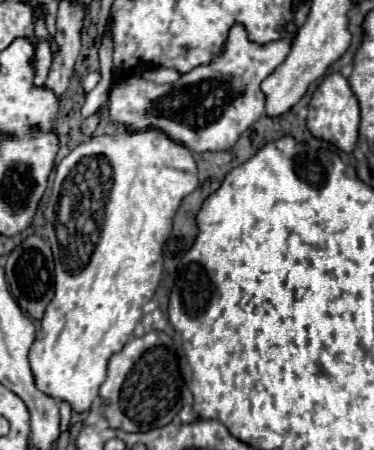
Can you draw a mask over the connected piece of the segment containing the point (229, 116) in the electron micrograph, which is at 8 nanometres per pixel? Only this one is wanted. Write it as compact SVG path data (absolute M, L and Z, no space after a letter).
M293 22L281 40L267 46L253 44L241 24L233 26L227 38L225 52L207 66L197 66L183 74L173 84L153 84L143 78L133 78L117 84L109 92L109 116L119 130L145 130L155 126L169 138L189 146L193 152L225 152L237 138L265 114L265 96L259 84L287 58L291 50Z

